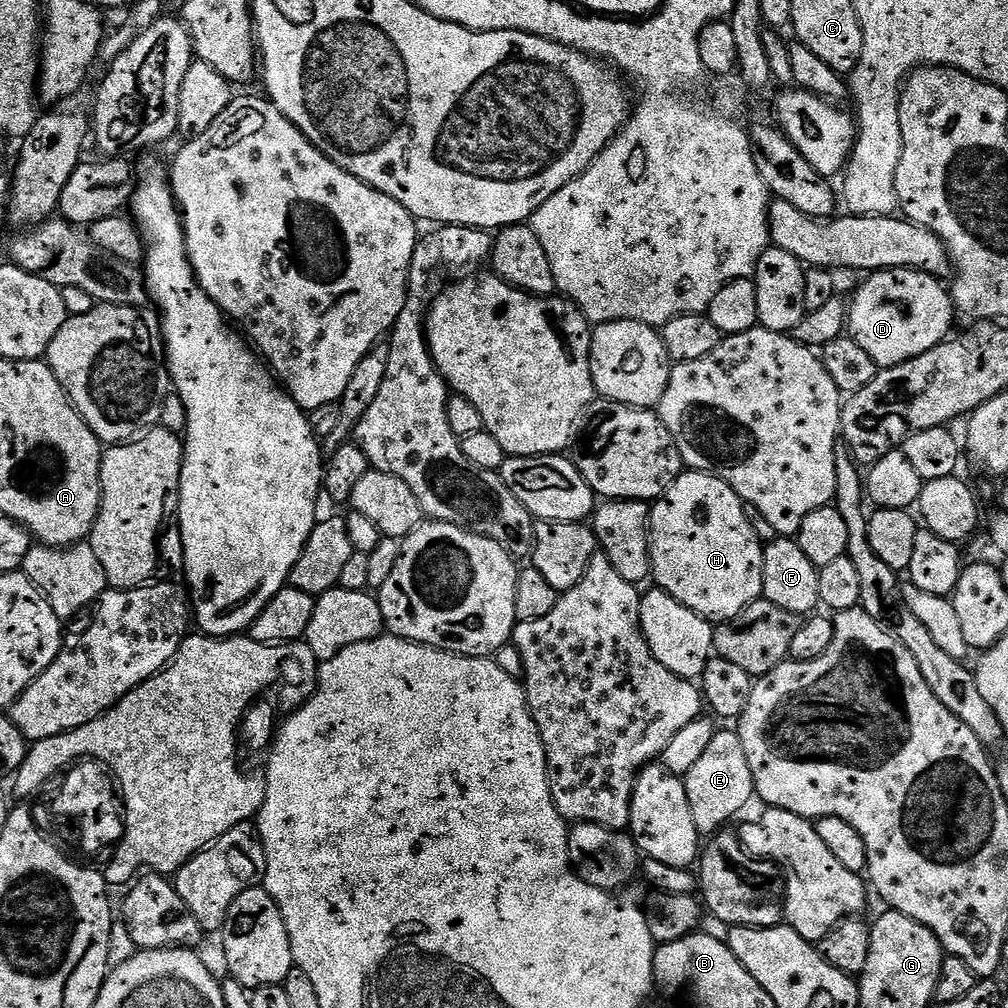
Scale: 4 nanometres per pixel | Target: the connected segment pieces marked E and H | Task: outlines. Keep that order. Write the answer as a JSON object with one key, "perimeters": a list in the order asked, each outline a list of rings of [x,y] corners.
{"perimeters":[[[[717,731],[714,742],[698,758],[696,765],[682,777],[686,798],[690,802],[690,814],[701,838],[711,838],[721,831],[756,796],[754,774],[750,774],[750,762],[746,762],[746,750],[742,750],[739,731]]],[[[685,470],[681,472],[680,477],[671,484],[660,495],[660,499],[655,501],[650,508],[650,539],[652,542],[652,575],[655,587],[662,589],[663,592],[669,592],[682,606],[694,610],[698,615],[705,616],[706,619],[713,622],[723,622],[742,614],[746,606],[750,606],[756,600],[764,595],[764,544],[760,542],[758,534],[754,532],[754,527],[750,526],[750,518],[746,518],[744,501],[740,499],[739,494],[731,488],[724,480],[711,476],[708,472],[697,472],[695,470]]]]}

